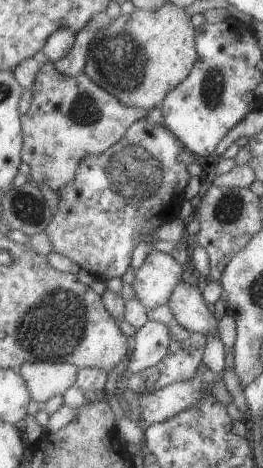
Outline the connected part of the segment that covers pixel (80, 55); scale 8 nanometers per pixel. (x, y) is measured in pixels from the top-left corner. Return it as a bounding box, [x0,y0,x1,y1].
[53,29,96,77]

